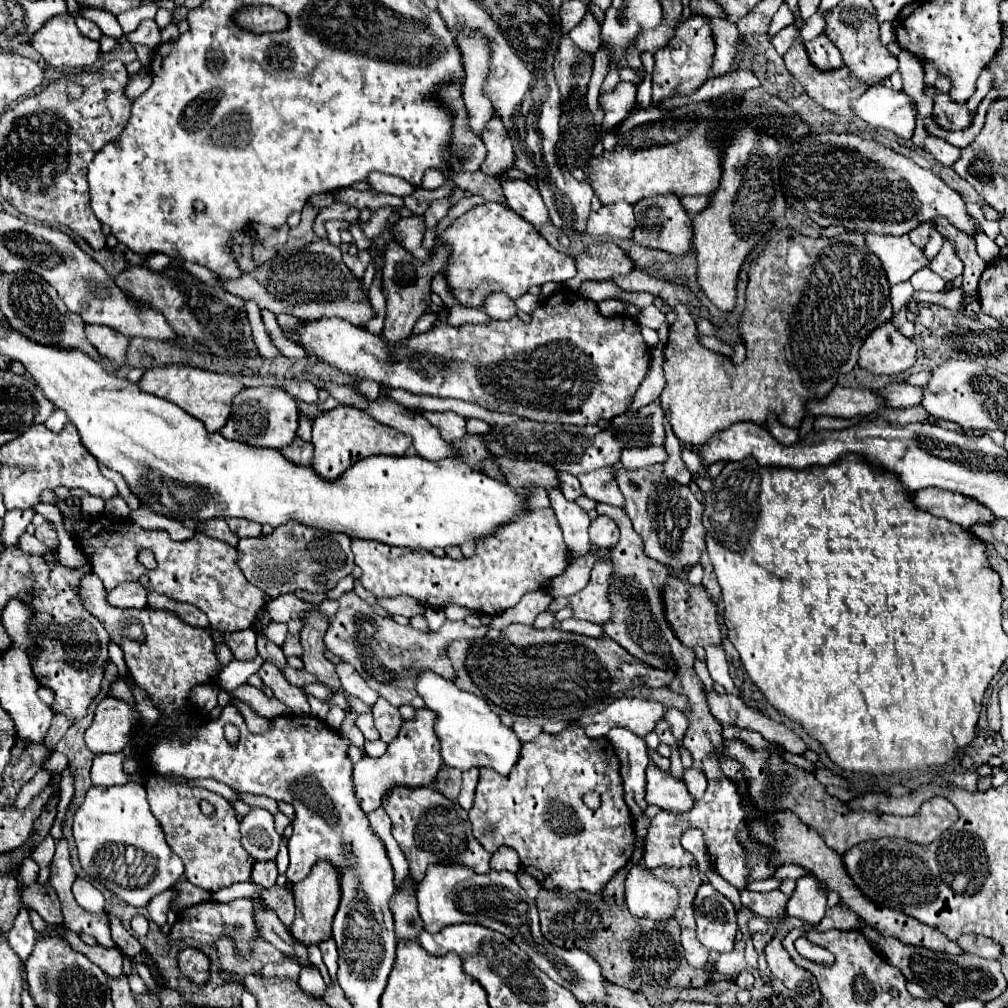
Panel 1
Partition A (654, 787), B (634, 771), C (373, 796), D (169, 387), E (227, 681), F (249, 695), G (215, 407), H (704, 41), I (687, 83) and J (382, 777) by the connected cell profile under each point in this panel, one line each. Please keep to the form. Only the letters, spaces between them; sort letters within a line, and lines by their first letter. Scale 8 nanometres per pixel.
A
B
C J
D G
E
F
H I

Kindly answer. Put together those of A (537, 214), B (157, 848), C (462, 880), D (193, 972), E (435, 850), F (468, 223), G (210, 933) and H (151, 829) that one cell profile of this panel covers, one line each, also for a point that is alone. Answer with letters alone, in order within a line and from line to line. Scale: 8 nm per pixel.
A
B H
C
D
E
F
G

